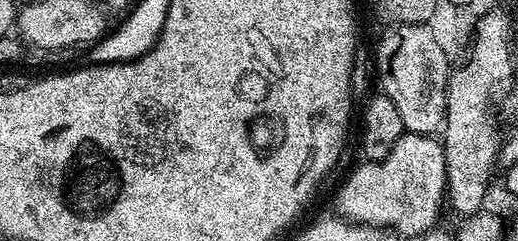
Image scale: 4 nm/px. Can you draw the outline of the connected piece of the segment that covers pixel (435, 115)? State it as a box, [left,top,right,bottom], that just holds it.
[374,24,451,135]

